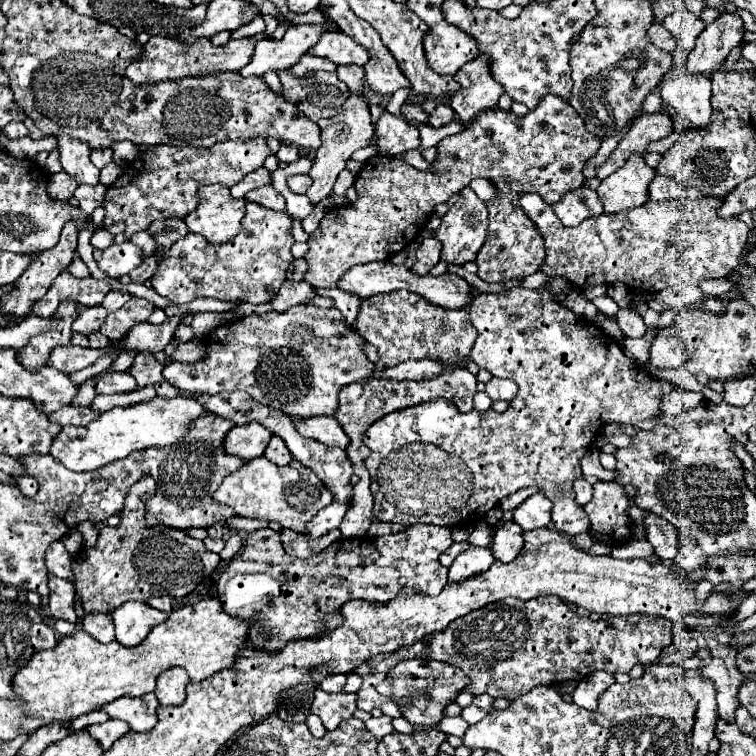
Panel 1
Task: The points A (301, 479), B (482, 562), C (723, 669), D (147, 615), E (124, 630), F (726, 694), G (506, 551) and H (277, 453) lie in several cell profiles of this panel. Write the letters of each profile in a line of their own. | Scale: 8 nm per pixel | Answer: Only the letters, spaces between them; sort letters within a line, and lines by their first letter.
A
B
C F
D E
G
H

